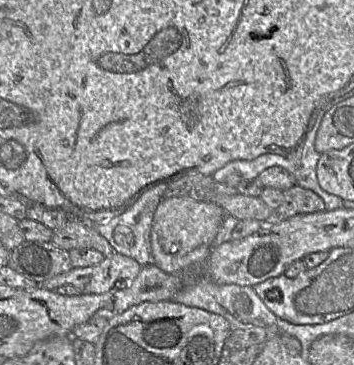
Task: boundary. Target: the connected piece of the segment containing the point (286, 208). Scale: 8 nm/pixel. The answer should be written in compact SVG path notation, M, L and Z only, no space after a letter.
M298 184L283 191L281 205L272 210L270 216L262 223L276 224L297 214L325 211L323 199L310 189Z

